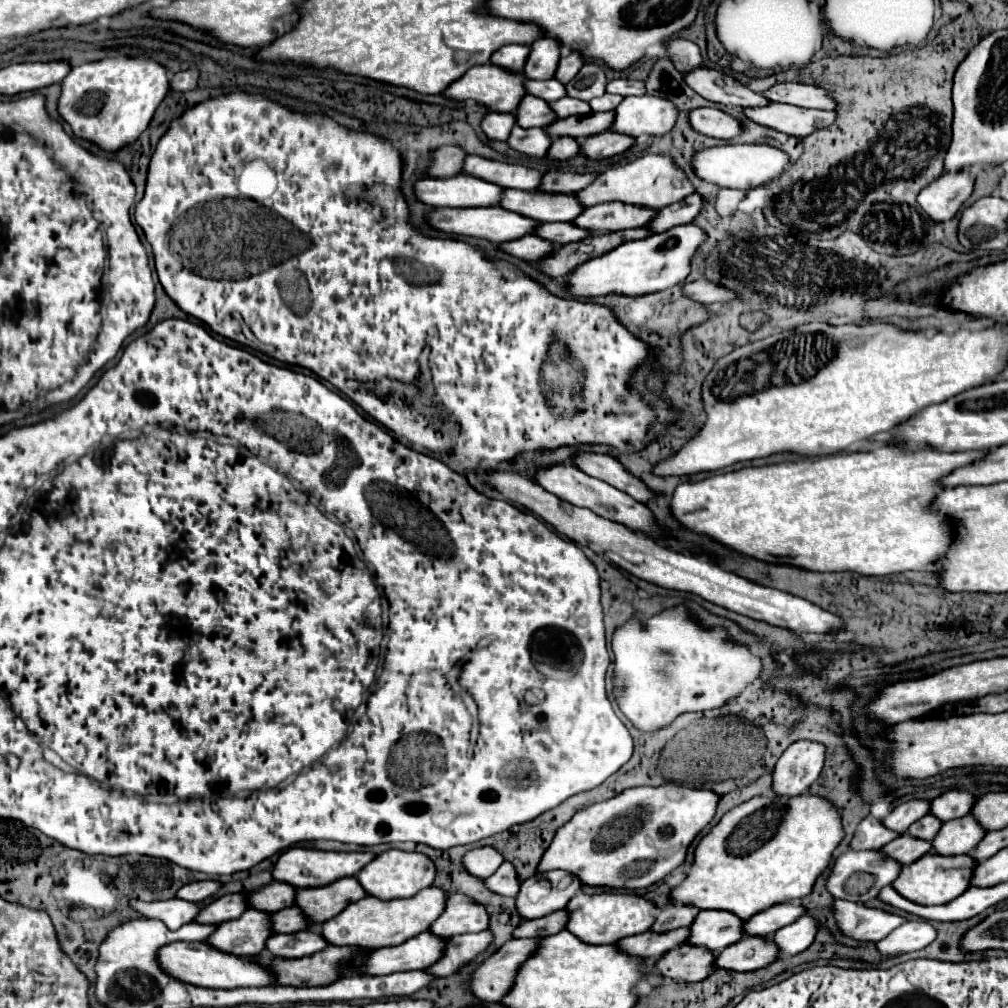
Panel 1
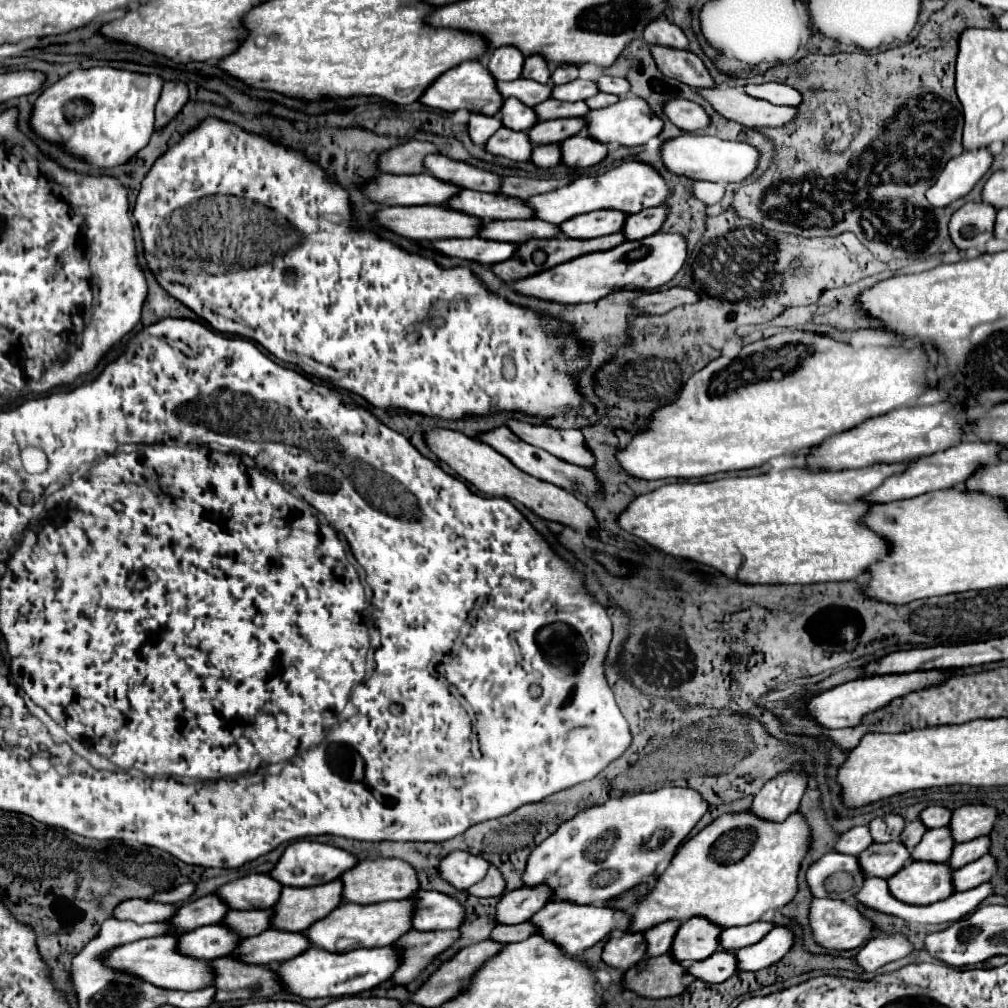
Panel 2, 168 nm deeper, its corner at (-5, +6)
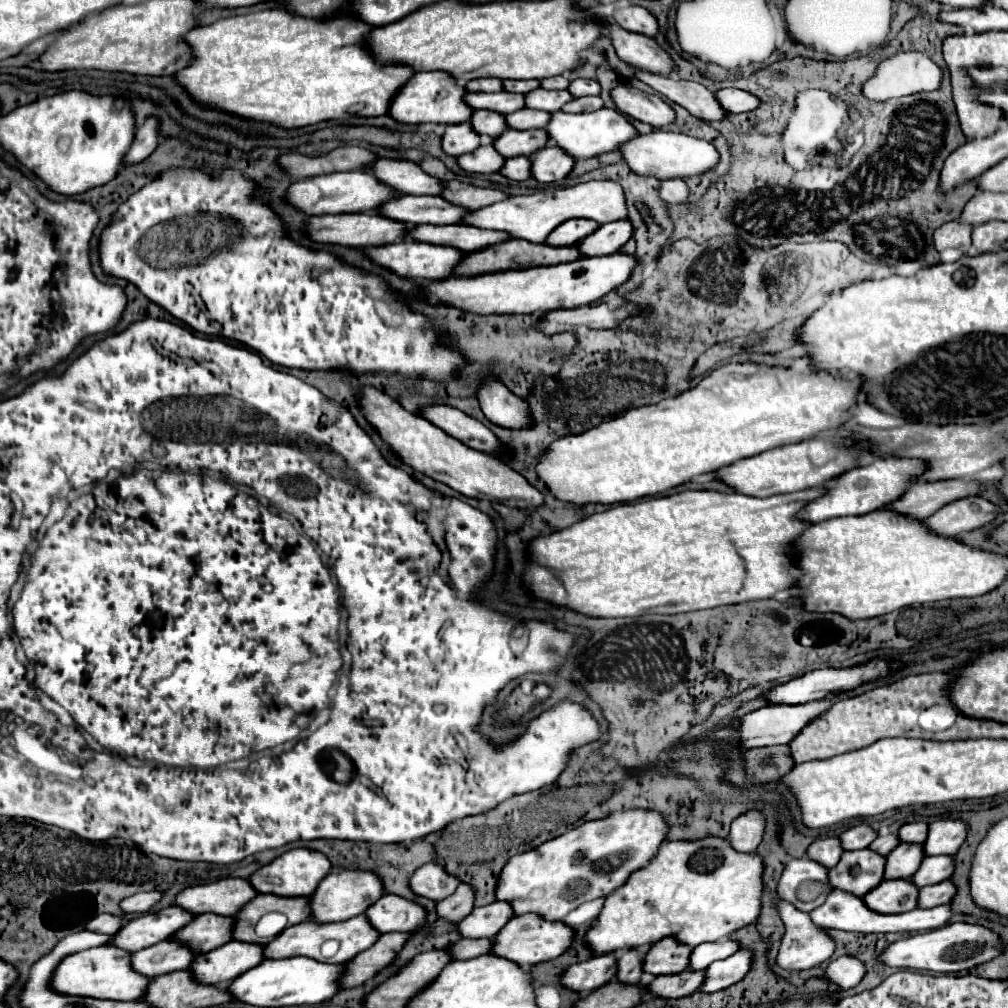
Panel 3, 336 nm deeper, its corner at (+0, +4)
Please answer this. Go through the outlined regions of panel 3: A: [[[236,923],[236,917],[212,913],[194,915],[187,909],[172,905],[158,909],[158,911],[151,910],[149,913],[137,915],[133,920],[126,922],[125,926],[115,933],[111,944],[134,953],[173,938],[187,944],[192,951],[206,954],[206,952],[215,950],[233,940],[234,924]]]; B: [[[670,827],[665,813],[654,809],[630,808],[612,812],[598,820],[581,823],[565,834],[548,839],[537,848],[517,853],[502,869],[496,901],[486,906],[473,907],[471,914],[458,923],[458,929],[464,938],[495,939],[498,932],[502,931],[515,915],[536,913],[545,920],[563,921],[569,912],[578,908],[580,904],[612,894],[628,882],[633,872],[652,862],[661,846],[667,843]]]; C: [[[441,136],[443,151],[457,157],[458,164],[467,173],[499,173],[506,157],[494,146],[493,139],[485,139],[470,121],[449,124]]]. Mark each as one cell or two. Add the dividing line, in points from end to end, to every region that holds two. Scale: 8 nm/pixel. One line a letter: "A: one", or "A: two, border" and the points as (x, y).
A: two, border (196, 915), (188, 925), (178, 930), (173, 937)
B: two, border (496, 900), (505, 900), (515, 914)
C: two, border (484, 138), (472, 151), (467, 151), (457, 157)

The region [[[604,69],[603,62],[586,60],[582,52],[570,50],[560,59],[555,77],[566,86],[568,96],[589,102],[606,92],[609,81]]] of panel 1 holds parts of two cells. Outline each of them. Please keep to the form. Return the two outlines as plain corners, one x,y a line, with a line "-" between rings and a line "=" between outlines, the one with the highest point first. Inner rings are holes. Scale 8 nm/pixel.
570,50
566,56
560,59
555,77
557,77
557,80
561,80
563,85
569,84
570,80
578,75
585,61
582,52
=
586,60
578,75
565,84
567,95
586,102
603,96
609,82
604,69
603,62

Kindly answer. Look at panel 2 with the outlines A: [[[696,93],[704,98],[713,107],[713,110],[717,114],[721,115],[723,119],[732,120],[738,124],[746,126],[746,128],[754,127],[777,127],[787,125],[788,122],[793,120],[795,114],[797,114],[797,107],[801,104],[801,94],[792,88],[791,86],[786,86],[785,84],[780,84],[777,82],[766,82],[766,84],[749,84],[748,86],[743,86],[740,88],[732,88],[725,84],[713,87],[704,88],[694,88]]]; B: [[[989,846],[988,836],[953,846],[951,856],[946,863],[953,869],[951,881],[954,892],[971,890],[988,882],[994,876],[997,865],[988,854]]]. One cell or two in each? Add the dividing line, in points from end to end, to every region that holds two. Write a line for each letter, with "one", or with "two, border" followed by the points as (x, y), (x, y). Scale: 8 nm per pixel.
A: two, border (741, 89), (752, 97), (770, 101), (776, 105), (793, 105), (796, 107)
B: two, border (987, 853), (970, 861), (953, 871)

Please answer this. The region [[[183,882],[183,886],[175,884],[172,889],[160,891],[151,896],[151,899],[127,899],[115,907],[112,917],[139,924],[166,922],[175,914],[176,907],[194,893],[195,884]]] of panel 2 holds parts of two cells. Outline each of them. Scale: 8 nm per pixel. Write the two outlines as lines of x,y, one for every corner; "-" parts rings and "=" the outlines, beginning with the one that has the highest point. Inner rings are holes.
183,881
183,886
173,885
172,889
160,891
151,896
151,900
162,902
162,904
182,905
182,903
194,893
195,884
=
127,899
115,907
112,917
139,924
166,922
175,914
176,907
176,905
162,904
151,899

